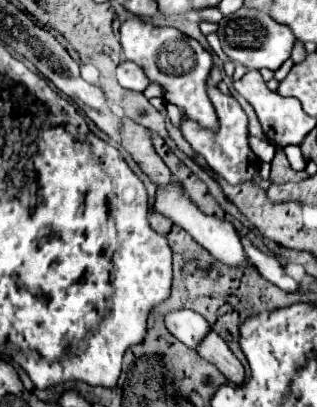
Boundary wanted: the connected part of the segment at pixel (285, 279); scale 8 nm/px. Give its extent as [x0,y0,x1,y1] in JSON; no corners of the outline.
[242,237,300,291]

